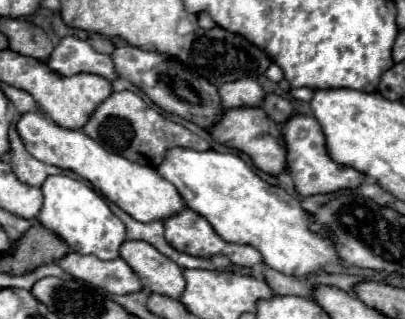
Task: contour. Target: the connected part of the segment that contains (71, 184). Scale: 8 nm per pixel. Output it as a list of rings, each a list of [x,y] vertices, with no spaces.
[[[50,176],[42,184],[44,206],[38,214],[40,224],[50,232],[58,234],[72,252],[78,254],[94,254],[100,260],[120,258],[120,246],[126,242],[126,226],[118,216],[112,214],[102,194],[90,188],[88,182],[72,178],[72,176]]]

